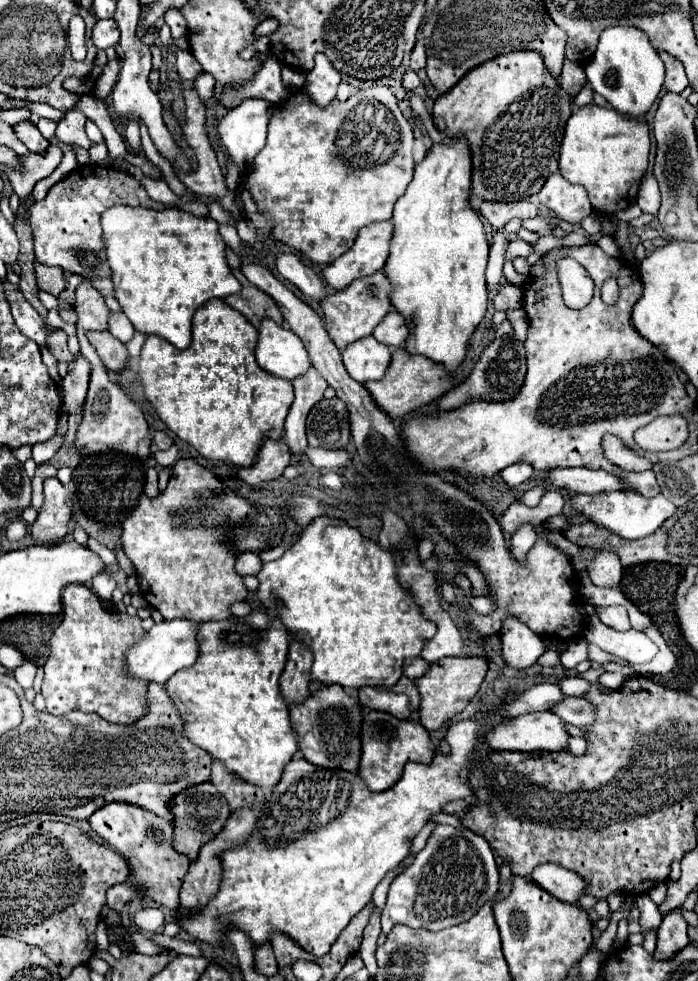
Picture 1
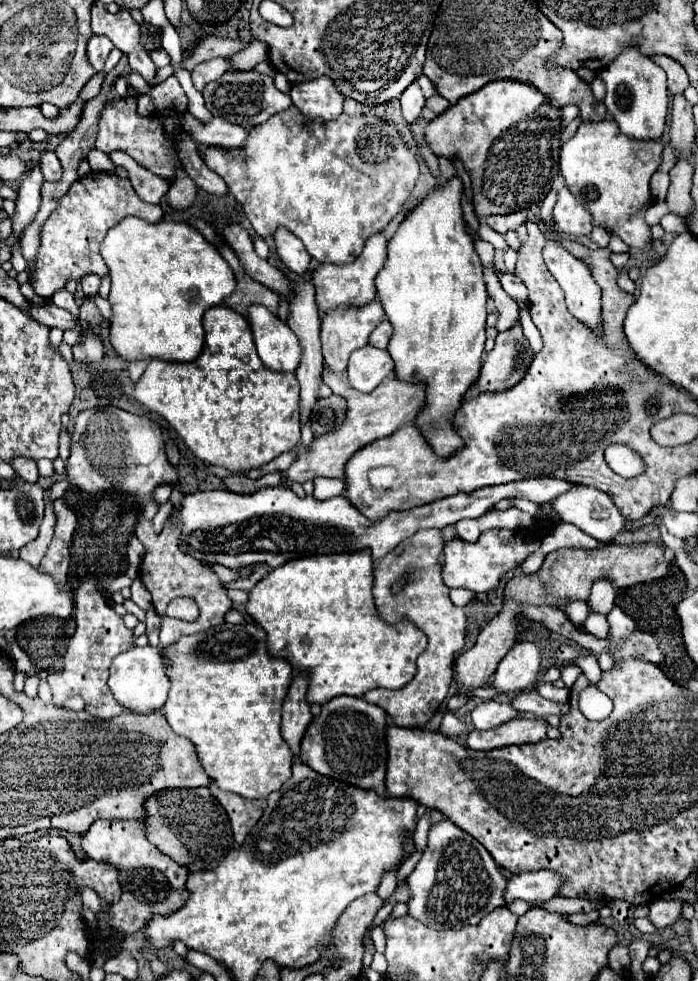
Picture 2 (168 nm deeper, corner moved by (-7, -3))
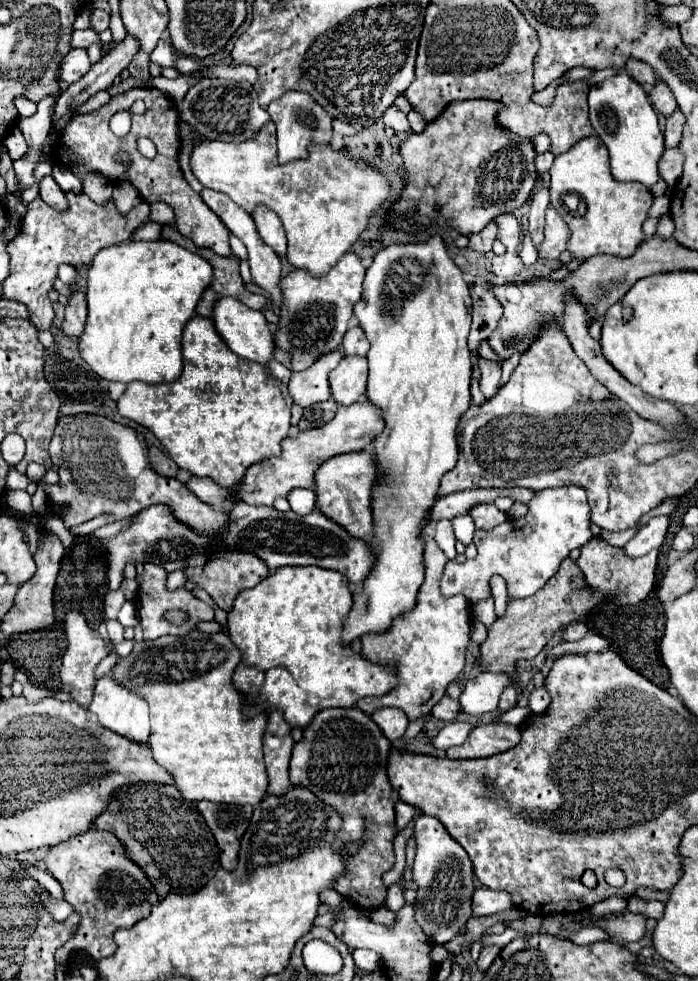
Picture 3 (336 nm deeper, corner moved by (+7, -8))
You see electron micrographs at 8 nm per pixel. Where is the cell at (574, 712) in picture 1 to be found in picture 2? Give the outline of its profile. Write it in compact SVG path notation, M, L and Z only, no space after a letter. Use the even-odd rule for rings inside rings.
M535 689L521 691L519 695L513 697L511 701L513 709L517 711L531 711L535 715L565 715L569 711L569 703L553 703L543 699Z

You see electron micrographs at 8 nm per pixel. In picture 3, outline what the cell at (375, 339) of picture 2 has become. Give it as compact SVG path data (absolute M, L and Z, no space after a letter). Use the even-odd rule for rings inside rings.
M355 326L355 328L345 332L345 336L343 336L343 350L345 350L345 354L365 356L365 352L369 350L369 340L367 340L365 332L361 332L361 326Z

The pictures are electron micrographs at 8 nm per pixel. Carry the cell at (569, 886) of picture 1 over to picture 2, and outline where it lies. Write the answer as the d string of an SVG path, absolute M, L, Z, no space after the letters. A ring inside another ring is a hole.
M551 871L513 875L507 881L507 887L503 893L505 905L509 905L517 899L523 899L531 905L541 905L541 903L545 903L557 895L561 883L563 883L563 879L559 879L559 875L555 875Z

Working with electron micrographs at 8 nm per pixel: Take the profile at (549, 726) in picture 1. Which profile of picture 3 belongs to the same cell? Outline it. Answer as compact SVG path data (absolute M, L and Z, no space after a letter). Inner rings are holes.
M481 724L471 730L469 738L461 746L447 748L447 756L453 760L485 758L517 746L519 740L521 730L513 724Z

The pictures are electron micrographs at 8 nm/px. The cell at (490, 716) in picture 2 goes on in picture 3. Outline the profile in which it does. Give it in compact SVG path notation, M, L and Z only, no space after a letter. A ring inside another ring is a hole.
M449 722L445 724L445 728L433 738L433 744L441 750L447 750L453 744L463 744L469 736L469 732L473 730L473 722Z

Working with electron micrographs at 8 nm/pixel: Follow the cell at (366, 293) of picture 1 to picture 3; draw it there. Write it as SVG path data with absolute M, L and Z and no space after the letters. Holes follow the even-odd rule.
M341 350L327 352L325 356L319 356L317 362L313 362L307 370L295 372L289 382L289 394L299 406L311 406L323 400L331 398L329 392L329 372L341 362L345 354Z

